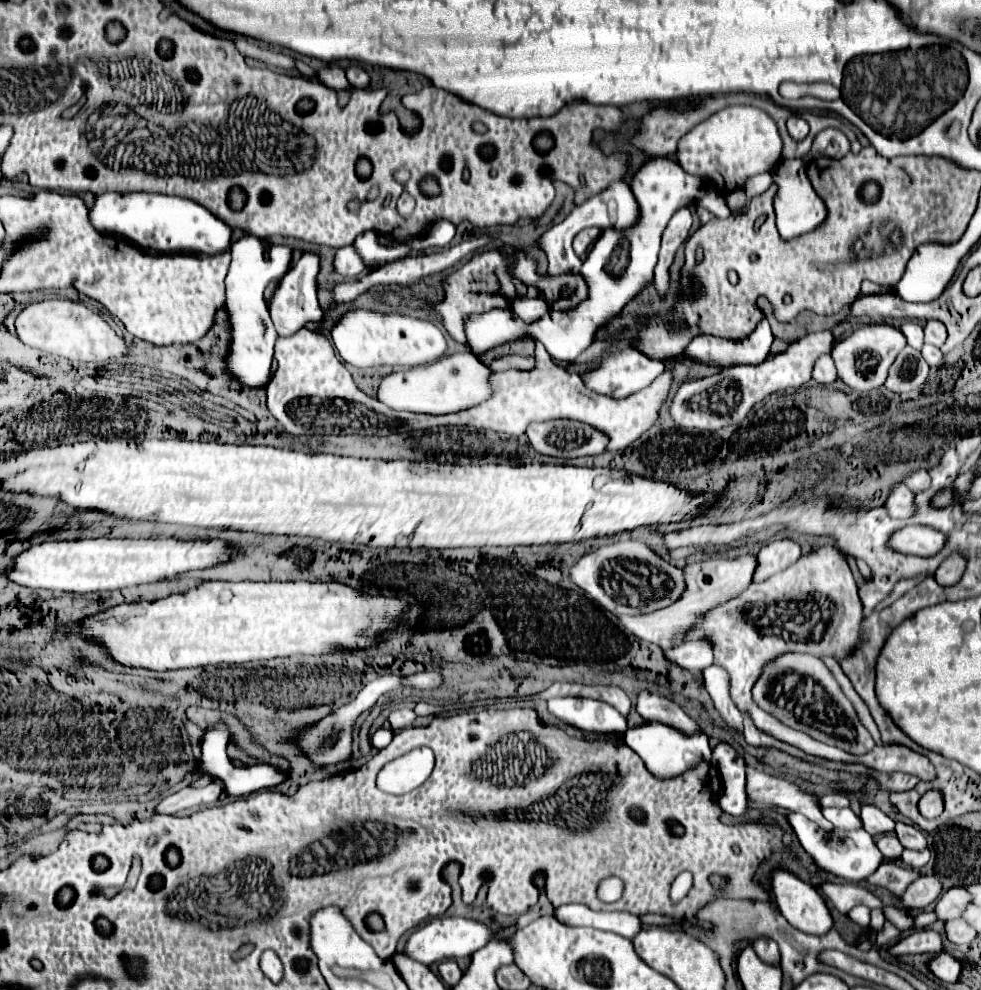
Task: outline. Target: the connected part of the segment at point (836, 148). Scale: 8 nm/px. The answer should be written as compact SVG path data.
M827 128L821 130L811 146L811 156L819 158L819 156L827 156L827 158L843 158L849 152L849 140L841 130L835 128Z

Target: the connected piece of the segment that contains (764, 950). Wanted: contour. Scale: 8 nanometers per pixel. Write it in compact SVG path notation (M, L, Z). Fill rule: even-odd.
M759 938L753 942L753 950L757 952L757 956L765 962L765 964L773 964L779 966L781 964L781 954L777 944L771 938Z

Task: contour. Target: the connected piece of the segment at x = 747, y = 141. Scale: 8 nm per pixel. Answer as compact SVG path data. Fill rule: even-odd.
M727 106L679 140L677 162L687 174L705 178L705 182L719 194L729 194L741 190L747 178L771 172L781 160L781 150L781 136L767 112L753 106Z

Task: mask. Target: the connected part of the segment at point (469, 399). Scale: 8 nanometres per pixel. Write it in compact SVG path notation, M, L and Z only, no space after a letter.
M459 352L459 354L443 356L427 366L415 366L411 370L385 376L379 386L377 398L395 410L411 410L411 412L427 412L427 414L459 412L491 396L489 374L491 372L487 370L487 366L481 364L473 352Z

